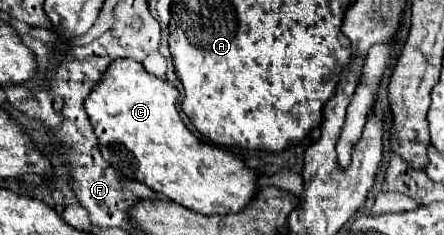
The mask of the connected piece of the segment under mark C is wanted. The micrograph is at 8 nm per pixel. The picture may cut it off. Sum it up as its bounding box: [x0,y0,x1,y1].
[84,59,260,213]

